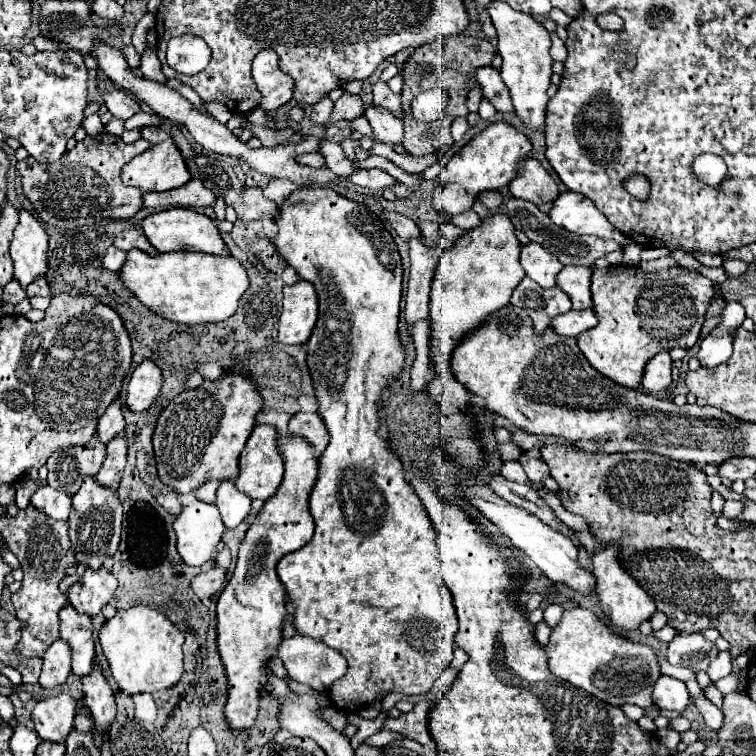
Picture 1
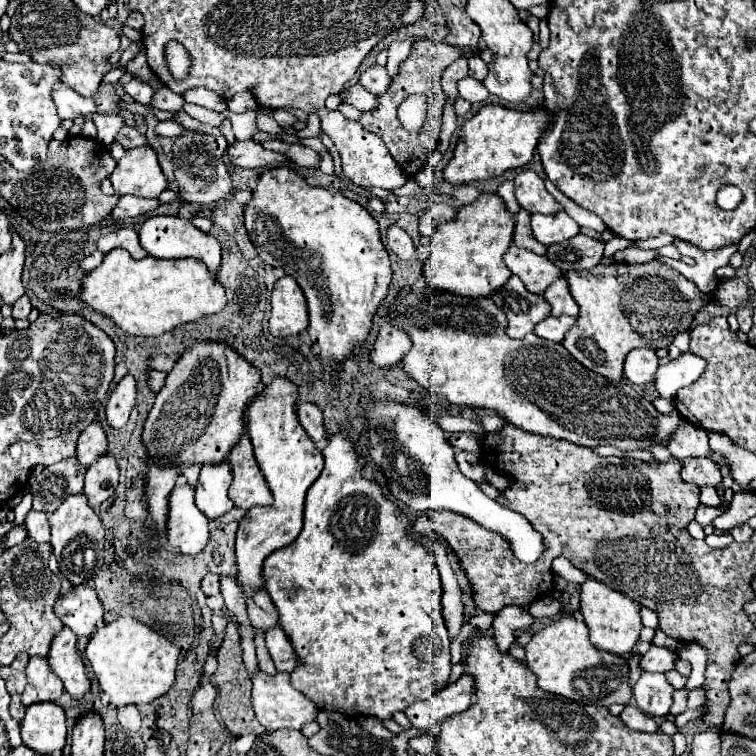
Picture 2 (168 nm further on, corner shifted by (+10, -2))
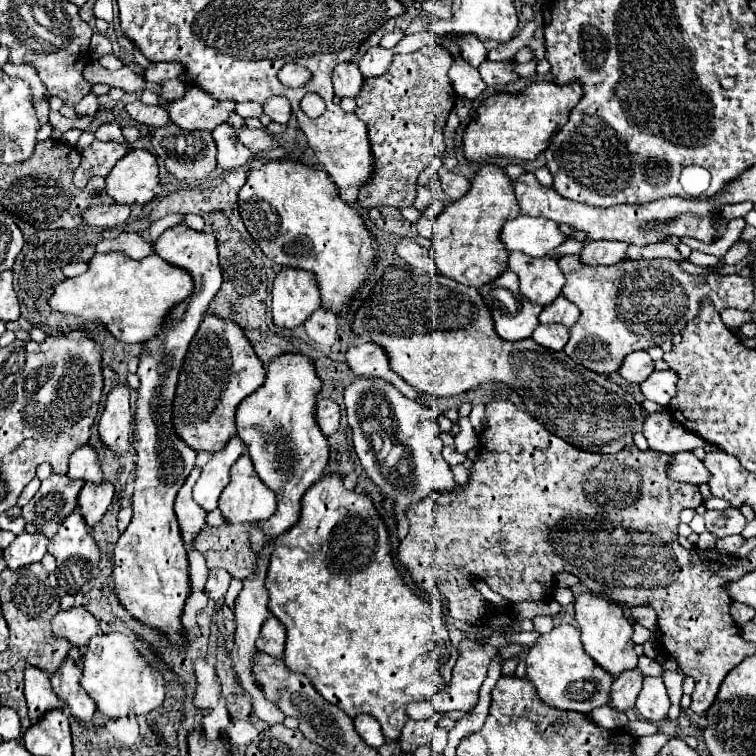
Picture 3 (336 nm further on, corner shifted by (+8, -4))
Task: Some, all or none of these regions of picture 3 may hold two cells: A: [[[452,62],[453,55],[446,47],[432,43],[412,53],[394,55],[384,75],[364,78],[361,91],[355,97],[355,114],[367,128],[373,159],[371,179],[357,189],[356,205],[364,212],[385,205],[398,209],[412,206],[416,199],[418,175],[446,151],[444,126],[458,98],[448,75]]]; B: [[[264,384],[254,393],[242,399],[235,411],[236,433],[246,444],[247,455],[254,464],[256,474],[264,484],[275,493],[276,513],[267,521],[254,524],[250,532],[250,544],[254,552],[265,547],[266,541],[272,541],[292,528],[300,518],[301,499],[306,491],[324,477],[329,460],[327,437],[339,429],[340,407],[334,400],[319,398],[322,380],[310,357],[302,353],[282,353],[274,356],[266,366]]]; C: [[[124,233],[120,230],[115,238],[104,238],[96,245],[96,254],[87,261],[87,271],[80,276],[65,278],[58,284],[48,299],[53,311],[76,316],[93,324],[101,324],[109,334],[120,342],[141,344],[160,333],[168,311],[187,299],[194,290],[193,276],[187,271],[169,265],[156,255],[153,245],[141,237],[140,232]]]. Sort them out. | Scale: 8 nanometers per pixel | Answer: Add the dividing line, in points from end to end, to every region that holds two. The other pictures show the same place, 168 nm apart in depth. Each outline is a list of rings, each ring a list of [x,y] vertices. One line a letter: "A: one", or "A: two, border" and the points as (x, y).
A: one
B: two, border (318, 397), (315, 406), (315, 420), (326, 437)
C: two, border (96, 252), (119, 251), (129, 258), (136, 259), (154, 252)

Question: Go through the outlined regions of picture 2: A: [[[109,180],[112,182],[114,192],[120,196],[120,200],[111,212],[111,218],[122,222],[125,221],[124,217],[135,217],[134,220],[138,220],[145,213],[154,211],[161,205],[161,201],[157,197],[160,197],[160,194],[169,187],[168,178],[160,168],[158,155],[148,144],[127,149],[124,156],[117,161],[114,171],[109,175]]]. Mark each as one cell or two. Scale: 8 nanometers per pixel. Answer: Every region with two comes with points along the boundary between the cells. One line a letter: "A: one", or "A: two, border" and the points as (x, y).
A: two, border (120, 196), (122, 194), (136, 194), (138, 196), (156, 198)

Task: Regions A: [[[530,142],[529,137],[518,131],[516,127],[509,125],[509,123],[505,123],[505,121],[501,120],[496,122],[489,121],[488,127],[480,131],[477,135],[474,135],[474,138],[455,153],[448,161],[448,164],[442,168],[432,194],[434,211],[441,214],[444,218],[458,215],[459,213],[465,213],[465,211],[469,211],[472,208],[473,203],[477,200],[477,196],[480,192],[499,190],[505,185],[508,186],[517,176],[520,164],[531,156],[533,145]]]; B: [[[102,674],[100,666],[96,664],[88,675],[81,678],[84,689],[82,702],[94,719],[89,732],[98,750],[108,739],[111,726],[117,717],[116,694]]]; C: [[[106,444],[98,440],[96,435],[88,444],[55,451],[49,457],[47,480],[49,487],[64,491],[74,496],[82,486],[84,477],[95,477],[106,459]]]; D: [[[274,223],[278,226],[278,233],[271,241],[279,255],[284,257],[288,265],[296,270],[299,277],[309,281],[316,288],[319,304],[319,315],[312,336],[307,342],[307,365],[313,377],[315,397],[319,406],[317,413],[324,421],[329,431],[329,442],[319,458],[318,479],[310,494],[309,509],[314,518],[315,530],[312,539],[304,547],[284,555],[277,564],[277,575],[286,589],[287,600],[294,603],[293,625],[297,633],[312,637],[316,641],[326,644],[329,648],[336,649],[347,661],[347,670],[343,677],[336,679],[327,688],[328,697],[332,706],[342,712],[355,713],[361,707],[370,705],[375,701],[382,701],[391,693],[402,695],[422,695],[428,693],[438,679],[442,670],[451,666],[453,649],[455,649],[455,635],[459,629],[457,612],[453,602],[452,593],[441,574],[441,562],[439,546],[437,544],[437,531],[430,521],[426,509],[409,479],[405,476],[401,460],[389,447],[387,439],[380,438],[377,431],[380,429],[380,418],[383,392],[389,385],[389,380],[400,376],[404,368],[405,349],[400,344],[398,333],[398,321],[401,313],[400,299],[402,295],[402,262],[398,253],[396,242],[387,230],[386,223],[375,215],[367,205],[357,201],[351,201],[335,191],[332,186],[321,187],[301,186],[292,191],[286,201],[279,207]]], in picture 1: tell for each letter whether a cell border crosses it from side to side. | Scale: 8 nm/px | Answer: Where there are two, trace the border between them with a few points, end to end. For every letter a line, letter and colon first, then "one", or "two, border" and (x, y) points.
A: one
B: one
C: one
D: one

